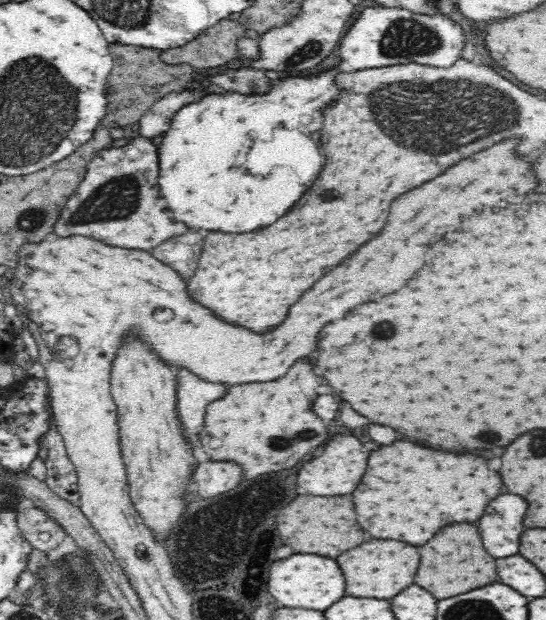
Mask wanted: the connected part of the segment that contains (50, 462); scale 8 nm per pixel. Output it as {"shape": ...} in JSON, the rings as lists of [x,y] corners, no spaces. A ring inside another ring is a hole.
{"shape":[[[50,391],[45,394],[44,400],[49,424],[43,435],[48,451],[44,460],[47,468],[46,484],[51,491],[57,493],[64,500],[78,503],[78,479],[74,465],[67,455],[63,436],[59,433],[59,428],[54,421],[53,396]]]}

